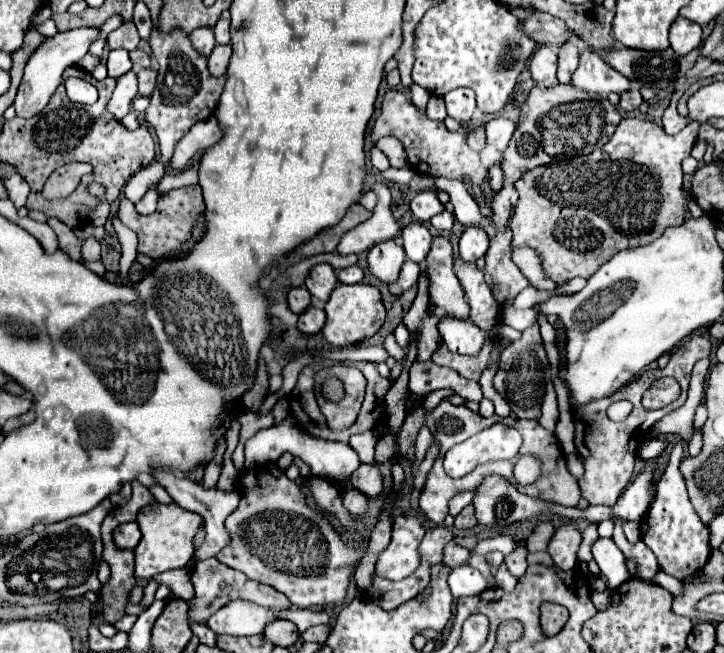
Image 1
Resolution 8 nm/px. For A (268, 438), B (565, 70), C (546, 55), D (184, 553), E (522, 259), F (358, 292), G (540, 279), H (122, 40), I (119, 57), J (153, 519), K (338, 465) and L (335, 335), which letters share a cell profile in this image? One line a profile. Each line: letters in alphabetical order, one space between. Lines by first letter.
A K
B
C
D J
E G
F L
H
I

